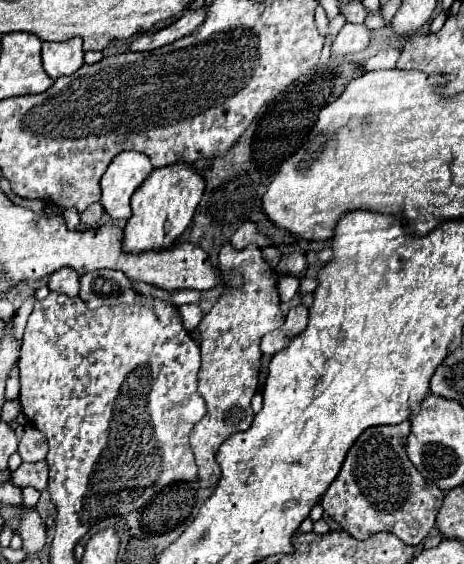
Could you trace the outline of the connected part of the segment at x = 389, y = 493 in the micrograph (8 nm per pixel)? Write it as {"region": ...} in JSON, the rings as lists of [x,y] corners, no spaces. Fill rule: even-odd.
{"region":[[[408,421],[366,429],[352,443],[338,477],[322,495],[320,505],[324,511],[352,537],[366,539],[372,533],[388,531],[400,537],[406,545],[420,545],[434,527],[444,495],[436,485],[428,485],[408,461],[404,451],[404,437],[408,431]]]}

